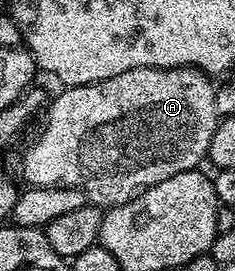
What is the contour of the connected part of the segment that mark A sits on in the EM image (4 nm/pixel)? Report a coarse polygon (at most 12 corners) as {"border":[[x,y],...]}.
{"border":[[137,68],[61,89],[31,188],[105,210],[207,159],[216,84]]}

